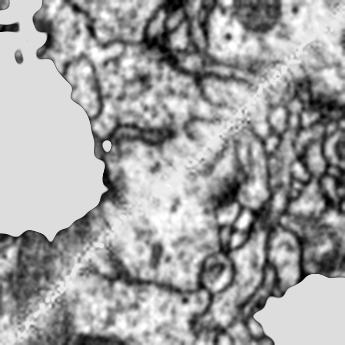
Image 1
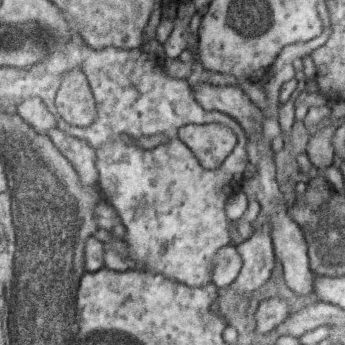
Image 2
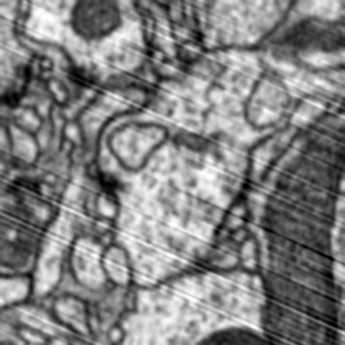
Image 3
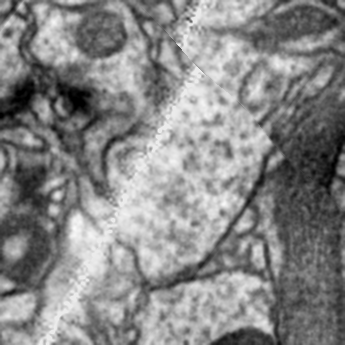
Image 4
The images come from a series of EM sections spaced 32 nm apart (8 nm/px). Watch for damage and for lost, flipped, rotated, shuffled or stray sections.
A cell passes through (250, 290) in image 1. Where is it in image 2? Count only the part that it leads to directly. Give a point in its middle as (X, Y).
(258, 259)

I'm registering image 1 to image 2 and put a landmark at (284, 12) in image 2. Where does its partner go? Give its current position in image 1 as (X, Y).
(291, 6)

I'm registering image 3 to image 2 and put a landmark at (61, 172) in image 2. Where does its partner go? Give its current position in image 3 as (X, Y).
(283, 172)

